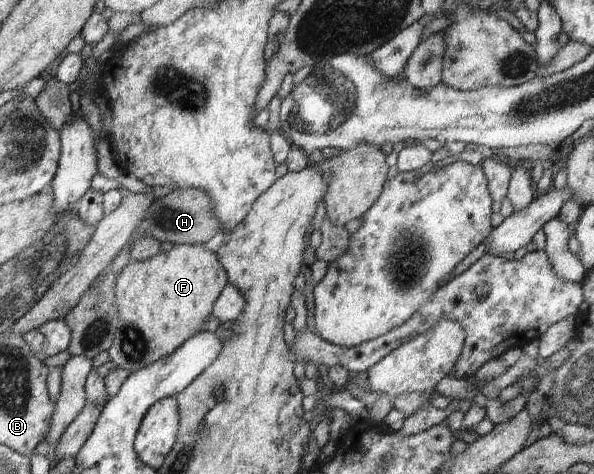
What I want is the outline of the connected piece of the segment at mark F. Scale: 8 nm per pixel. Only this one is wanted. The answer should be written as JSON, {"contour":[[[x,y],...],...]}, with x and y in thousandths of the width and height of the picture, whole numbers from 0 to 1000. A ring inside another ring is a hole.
{"contour":[[[291,515],[286,527],[273,527],[258,544],[215,553],[194,593],[200,688],[192,700],[190,726],[178,741],[184,757],[199,776],[226,787],[291,747],[318,711],[337,703],[343,673],[355,662],[360,637],[382,597],[382,576],[370,549],[343,515]]]}

